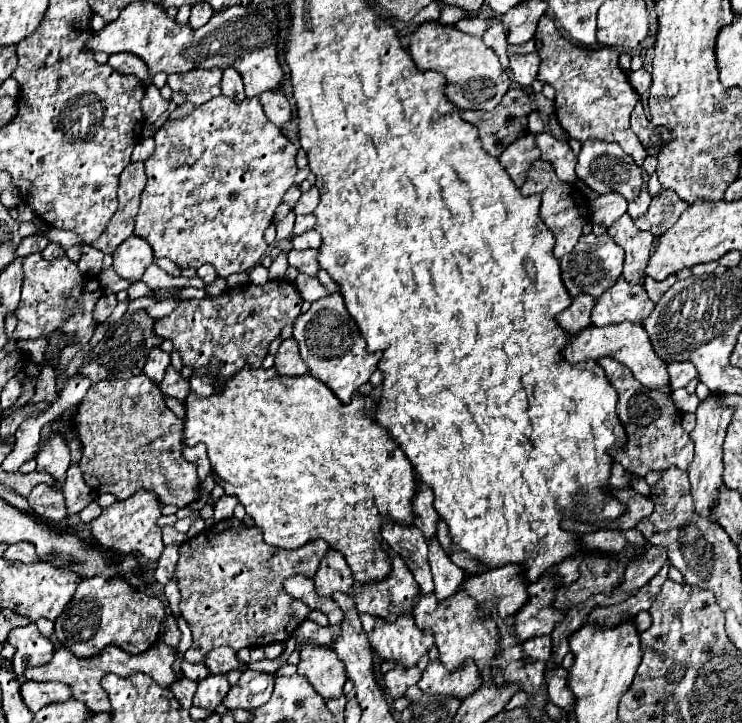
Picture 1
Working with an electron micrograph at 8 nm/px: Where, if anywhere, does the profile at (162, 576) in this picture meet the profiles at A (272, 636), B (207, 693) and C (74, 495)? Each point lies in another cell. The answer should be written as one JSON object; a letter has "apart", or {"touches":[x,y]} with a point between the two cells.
{"A":{"touches":[177,562]},"B":"apart","C":"apart"}

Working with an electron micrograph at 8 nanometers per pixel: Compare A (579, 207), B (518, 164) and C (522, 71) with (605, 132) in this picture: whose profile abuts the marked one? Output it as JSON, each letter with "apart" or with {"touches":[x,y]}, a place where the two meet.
{"A":"apart","B":"apart","C":{"touches":[539,65]}}

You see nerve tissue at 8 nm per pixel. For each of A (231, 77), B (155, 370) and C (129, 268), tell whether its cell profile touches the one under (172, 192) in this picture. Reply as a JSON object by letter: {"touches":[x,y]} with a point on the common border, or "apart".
{"A":{"touches":[232,98]},"B":"apart","C":{"touches":[146,242]}}

